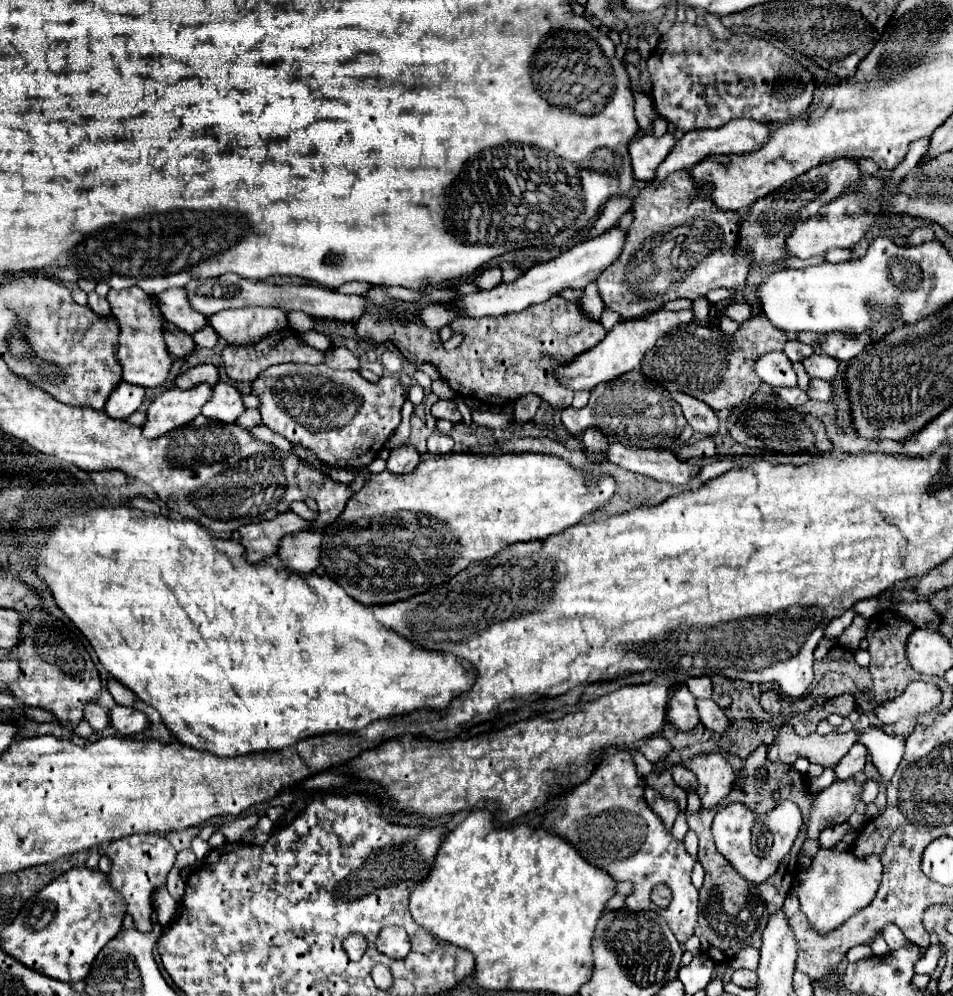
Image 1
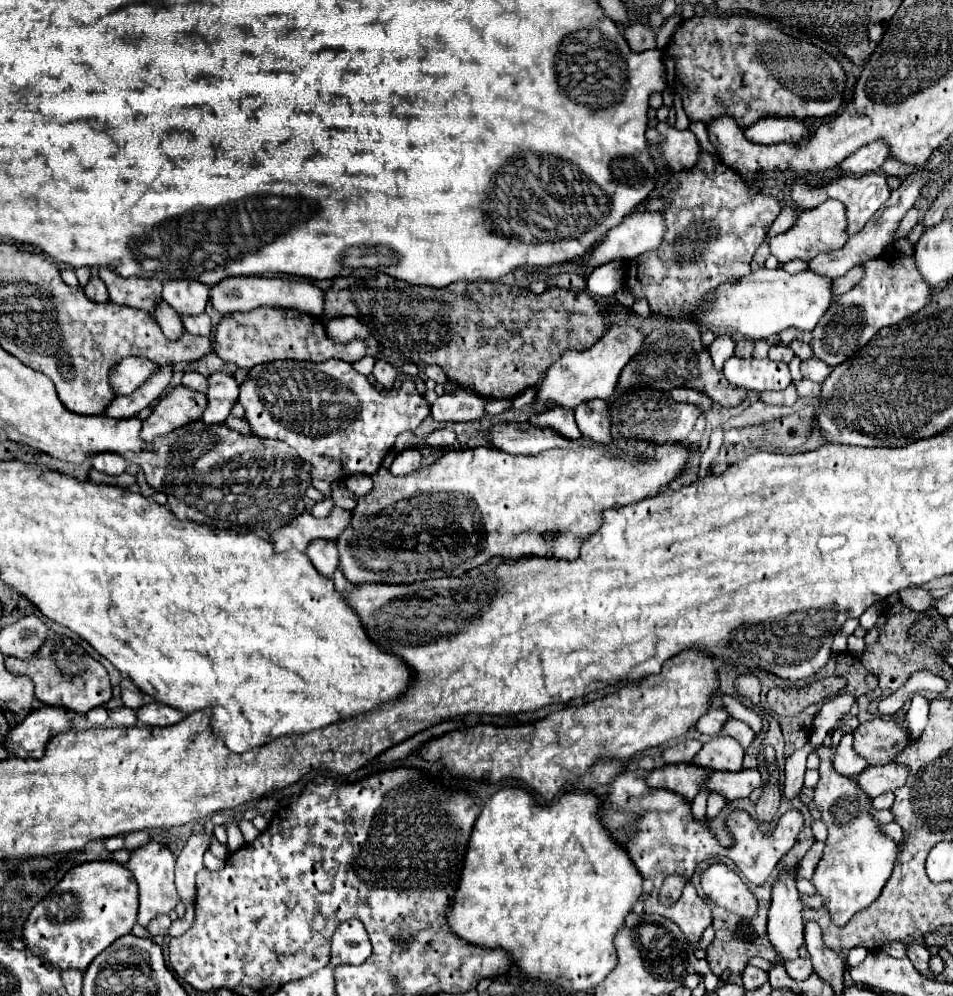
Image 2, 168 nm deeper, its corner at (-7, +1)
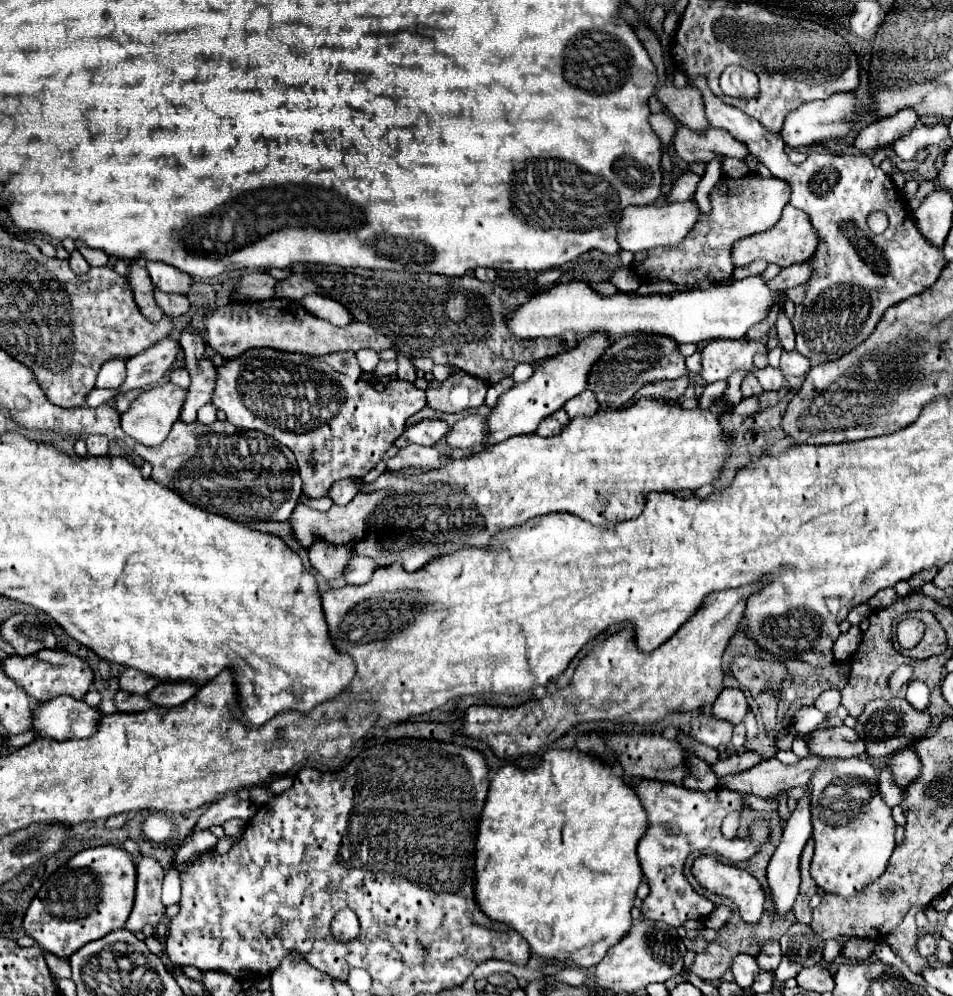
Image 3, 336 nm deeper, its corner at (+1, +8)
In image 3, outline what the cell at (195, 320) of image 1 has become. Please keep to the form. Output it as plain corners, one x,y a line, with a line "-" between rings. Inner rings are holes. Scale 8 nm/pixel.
149,260
145,262
145,268
157,288
163,288
163,292
181,292
187,294
191,288
191,276
185,272
179,272
177,268
165,264
165,262
155,262

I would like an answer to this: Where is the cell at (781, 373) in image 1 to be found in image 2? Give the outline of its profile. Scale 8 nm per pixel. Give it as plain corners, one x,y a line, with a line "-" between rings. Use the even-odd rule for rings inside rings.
733,355
725,361
723,373
729,383
749,391
781,391
793,381
789,365
771,359
739,359

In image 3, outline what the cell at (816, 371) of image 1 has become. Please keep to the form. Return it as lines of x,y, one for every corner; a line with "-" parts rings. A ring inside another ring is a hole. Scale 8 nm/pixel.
783,352
781,354
781,372
785,376
797,376
803,378
809,372
809,360
805,356
799,356
799,352

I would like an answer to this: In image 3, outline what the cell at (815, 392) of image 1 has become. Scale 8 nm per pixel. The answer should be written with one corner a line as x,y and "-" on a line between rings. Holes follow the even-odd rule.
759,368
759,372
751,372
759,384
763,386
763,390
779,390
785,384
785,376
779,372
779,368

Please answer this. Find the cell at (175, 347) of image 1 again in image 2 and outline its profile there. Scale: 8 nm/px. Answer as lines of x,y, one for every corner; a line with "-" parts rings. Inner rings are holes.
163,301
159,303
159,307
155,309
155,321
159,323
163,335
171,341
177,341
183,333
185,333
185,327
183,327
183,321
181,317
177,315
177,311
171,311
171,307
167,307

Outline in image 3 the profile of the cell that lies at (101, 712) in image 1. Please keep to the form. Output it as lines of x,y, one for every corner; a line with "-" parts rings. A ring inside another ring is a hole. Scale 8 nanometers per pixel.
119,690
115,696
115,706
119,712
141,712
153,706
153,702
147,696
139,696
139,694
129,694

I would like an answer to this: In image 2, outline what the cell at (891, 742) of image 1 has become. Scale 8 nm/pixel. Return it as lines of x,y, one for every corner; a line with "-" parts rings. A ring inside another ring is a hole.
915,695
911,699
911,707
907,711
907,731
911,741
917,741
927,725
927,713
929,713
929,701
921,695

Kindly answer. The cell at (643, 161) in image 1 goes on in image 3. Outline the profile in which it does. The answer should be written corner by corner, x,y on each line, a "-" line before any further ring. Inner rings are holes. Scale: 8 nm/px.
681,126
673,138
673,148
679,158
685,162
711,162
717,156
731,156
745,160
749,150
743,142
735,140
727,130
707,128
705,132
695,132
687,126

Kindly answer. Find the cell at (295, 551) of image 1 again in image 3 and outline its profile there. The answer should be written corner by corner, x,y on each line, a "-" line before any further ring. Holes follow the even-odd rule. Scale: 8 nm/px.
317,540
309,548
309,560
317,574
321,574
325,580
339,580
343,578
343,572
351,558
355,556
353,544
329,544
323,540

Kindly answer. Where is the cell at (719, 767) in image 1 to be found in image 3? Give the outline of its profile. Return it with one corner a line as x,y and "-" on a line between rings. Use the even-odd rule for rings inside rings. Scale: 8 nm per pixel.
703,710
697,712
691,720
691,736
715,750
725,750
731,742
733,724
727,724
727,720
719,720
713,716
707,716

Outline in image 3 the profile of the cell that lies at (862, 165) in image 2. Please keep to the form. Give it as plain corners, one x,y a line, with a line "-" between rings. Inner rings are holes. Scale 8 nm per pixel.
913,108
901,110
893,116
885,116
881,120
875,120
859,132
855,140
855,148
865,154
871,154
873,150
879,150
879,148
887,148
891,142
895,142
897,138
913,130
917,122
919,122
919,116
915,114

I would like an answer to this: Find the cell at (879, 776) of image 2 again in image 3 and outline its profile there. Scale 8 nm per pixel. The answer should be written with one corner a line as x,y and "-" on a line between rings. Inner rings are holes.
903,750
899,754
893,754
889,758
887,766
893,768
895,784
899,784
899,786
907,786
907,784
915,782
921,774
921,760
919,760
917,752
913,752
913,750

